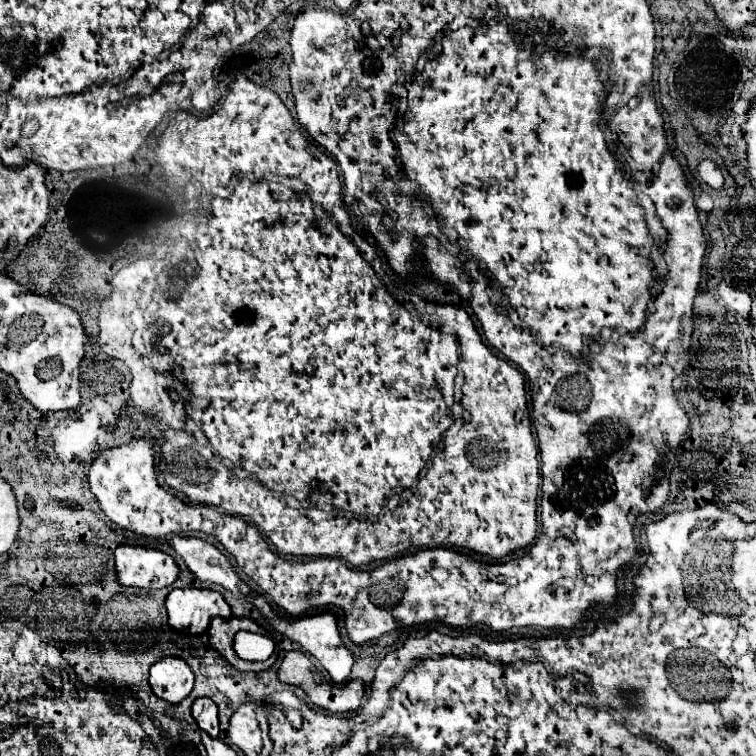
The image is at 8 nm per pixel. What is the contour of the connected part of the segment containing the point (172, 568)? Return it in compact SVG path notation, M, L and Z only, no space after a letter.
M121 544L115 550L117 576L123 586L165 588L179 576L179 564L167 552L145 546Z

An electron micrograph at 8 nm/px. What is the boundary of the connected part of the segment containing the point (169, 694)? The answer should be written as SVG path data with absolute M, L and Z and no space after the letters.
M165 656L157 660L149 670L151 690L159 698L173 704L189 696L189 692L193 690L193 678L193 670L179 656Z

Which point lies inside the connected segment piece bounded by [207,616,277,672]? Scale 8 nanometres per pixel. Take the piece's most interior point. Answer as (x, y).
(221, 632)

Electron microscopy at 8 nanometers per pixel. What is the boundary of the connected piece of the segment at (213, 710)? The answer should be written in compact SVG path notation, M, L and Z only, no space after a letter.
M197 698L193 702L193 718L197 720L199 728L209 732L209 736L217 738L219 734L219 718L217 718L217 704L209 698Z

